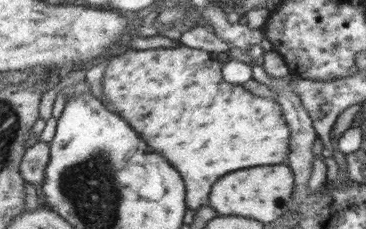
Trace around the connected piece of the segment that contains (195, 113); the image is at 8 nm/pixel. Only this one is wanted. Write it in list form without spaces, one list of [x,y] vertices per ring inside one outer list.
[[[184,45],[177,46],[175,49],[155,49],[155,50],[127,50],[122,55],[113,58],[109,62],[109,67],[105,70],[105,75],[102,80],[102,90],[104,98],[108,100],[108,106],[111,111],[114,111],[118,115],[121,115],[136,131],[141,133],[143,137],[148,142],[150,149],[152,151],[159,150],[161,154],[167,154],[167,158],[171,158],[171,162],[175,162],[175,166],[179,166],[179,172],[183,174],[183,178],[187,178],[187,202],[191,202],[191,210],[199,210],[201,206],[205,206],[205,204],[209,204],[209,194],[211,194],[211,184],[219,178],[219,176],[223,176],[223,174],[227,174],[227,172],[233,172],[233,170],[241,170],[241,168],[249,168],[249,166],[265,166],[265,164],[281,164],[285,158],[287,158],[287,152],[290,153],[290,130],[287,130],[288,126],[285,126],[285,122],[283,122],[283,118],[281,118],[281,111],[279,110],[279,106],[275,104],[275,101],[273,99],[267,98],[265,96],[265,100],[251,100],[251,98],[255,98],[253,94],[249,93],[249,91],[245,90],[243,86],[241,85],[233,85],[233,84],[227,84],[225,80],[221,80],[221,74],[219,74],[219,69],[221,69],[222,64],[217,64],[217,61],[213,62],[211,60],[211,53],[207,51],[203,51],[200,49],[193,49]]]

